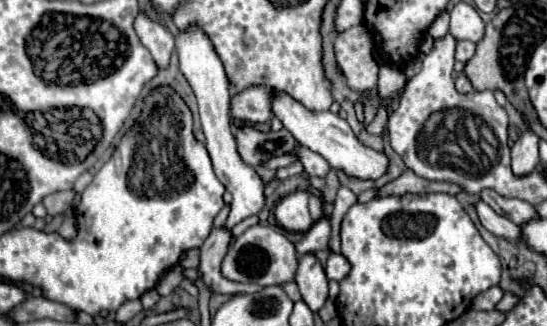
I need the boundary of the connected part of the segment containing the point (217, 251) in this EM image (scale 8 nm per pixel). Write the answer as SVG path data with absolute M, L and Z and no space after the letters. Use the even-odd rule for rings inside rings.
M215 229L207 241L201 245L201 261L199 261L199 273L201 281L207 285L211 293L227 293L227 295L237 295L237 293L255 293L261 287L251 285L251 287L241 287L239 283L227 281L221 275L221 261L229 249L231 243L231 231L227 229Z

